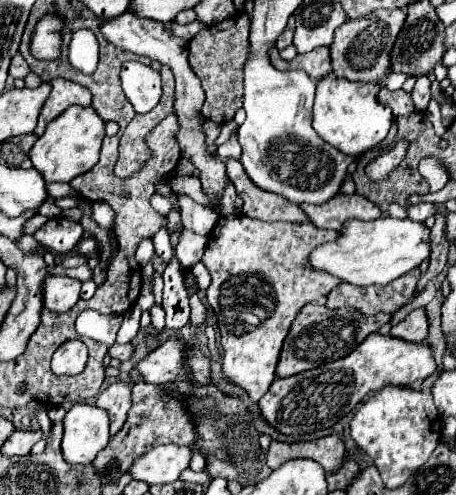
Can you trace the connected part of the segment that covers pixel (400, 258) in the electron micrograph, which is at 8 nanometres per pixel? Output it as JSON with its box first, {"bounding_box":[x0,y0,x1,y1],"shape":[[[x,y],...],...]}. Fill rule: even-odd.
{"bounding_box":[309,218,429,286],"shape":[[[357,218],[345,220],[337,240],[321,244],[309,254],[309,264],[313,270],[323,270],[341,282],[355,286],[385,286],[405,272],[417,268],[423,260],[429,260],[429,228],[409,218],[375,218],[371,222]]]}

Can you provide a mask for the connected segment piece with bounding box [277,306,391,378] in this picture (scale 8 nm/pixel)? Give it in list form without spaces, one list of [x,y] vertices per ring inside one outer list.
[[[305,306],[297,318],[293,320],[289,334],[283,342],[279,362],[277,362],[277,376],[287,378],[293,374],[301,374],[305,370],[317,368],[325,362],[339,360],[353,352],[369,334],[377,332],[383,324],[391,320],[389,314],[375,314],[375,316],[363,316],[355,308],[339,308],[329,310],[325,306]]]

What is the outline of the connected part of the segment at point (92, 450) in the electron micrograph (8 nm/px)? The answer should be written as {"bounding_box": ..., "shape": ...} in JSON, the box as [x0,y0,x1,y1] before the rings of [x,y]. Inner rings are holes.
{"bounding_box":[61,404,109,464],"shape":[[[75,404],[63,418],[63,442],[61,442],[61,450],[63,450],[63,458],[67,464],[91,464],[97,456],[99,450],[103,450],[109,442],[109,416],[105,416],[105,412],[101,412],[101,408],[97,406],[89,406],[89,404]]]}

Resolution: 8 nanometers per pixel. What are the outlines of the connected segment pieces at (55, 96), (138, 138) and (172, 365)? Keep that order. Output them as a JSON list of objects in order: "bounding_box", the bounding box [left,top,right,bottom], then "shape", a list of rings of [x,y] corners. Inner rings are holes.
[{"bounding_box":[35,78,91,136],"shape":[[[53,78],[51,82],[51,94],[45,100],[41,114],[39,114],[39,122],[35,128],[35,134],[41,136],[45,132],[45,126],[57,118],[61,112],[65,112],[69,106],[79,104],[79,106],[89,106],[91,104],[91,96],[87,88],[81,88],[79,84],[73,84],[65,78]]]},{"bounding_box":[115,68,173,178],"shape":[[[169,68],[161,70],[163,78],[163,96],[159,104],[147,112],[147,114],[137,114],[125,128],[119,144],[119,160],[115,166],[115,174],[119,178],[131,178],[137,174],[145,162],[151,158],[151,150],[145,144],[145,136],[169,114],[173,114],[173,74]]]},{"bounding_box":[135,338,185,384],"shape":[[[177,338],[167,340],[141,358],[135,364],[135,370],[149,384],[167,384],[177,380],[177,368],[181,368],[181,344],[185,342]]]}]

